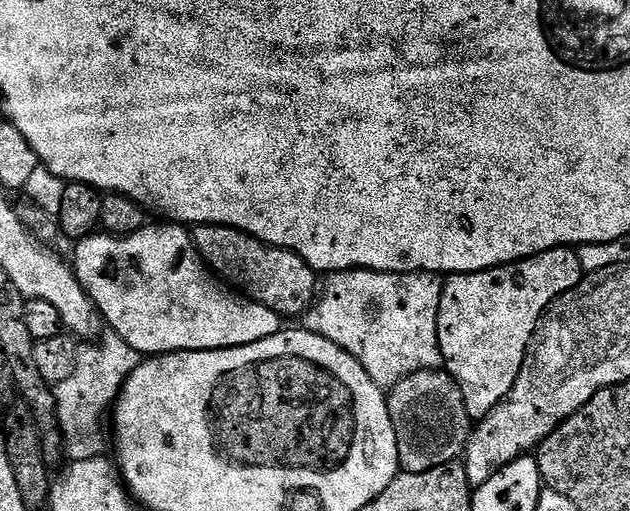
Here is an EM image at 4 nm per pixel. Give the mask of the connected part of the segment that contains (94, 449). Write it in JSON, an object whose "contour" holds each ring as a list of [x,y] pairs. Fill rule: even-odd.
{"contour":[[[113,333],[103,334],[97,340],[98,347],[86,345],[79,350],[76,373],[68,381],[53,388],[56,413],[65,440],[65,454],[74,459],[94,459],[108,447],[108,439],[98,435],[102,431],[102,418],[107,418],[117,398],[122,393],[126,378],[138,368],[140,352],[132,349],[123,339]]]}

